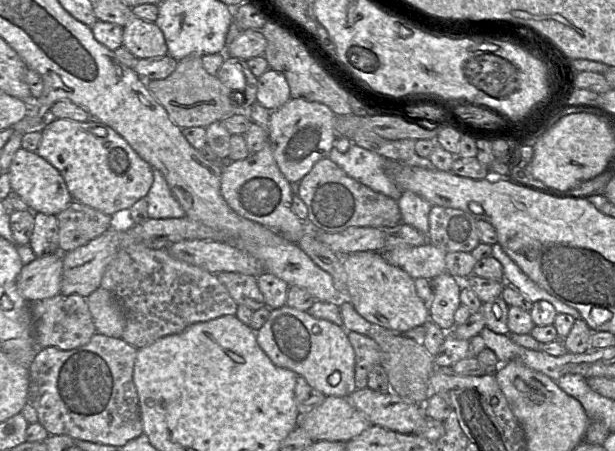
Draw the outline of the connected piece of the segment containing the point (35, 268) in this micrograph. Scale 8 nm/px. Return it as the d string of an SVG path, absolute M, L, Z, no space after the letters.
M61 252L23 265L16 280L19 293L28 302L54 297L61 292L62 268Z

